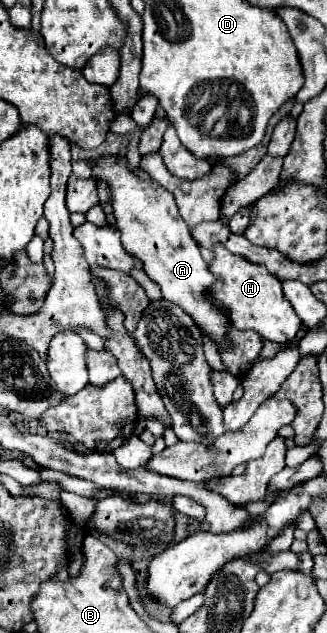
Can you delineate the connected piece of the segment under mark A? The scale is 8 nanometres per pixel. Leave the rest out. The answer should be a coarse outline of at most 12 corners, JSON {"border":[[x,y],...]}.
{"border":[[127,158],[89,160],[125,250],[219,342],[213,274],[173,194]]}

